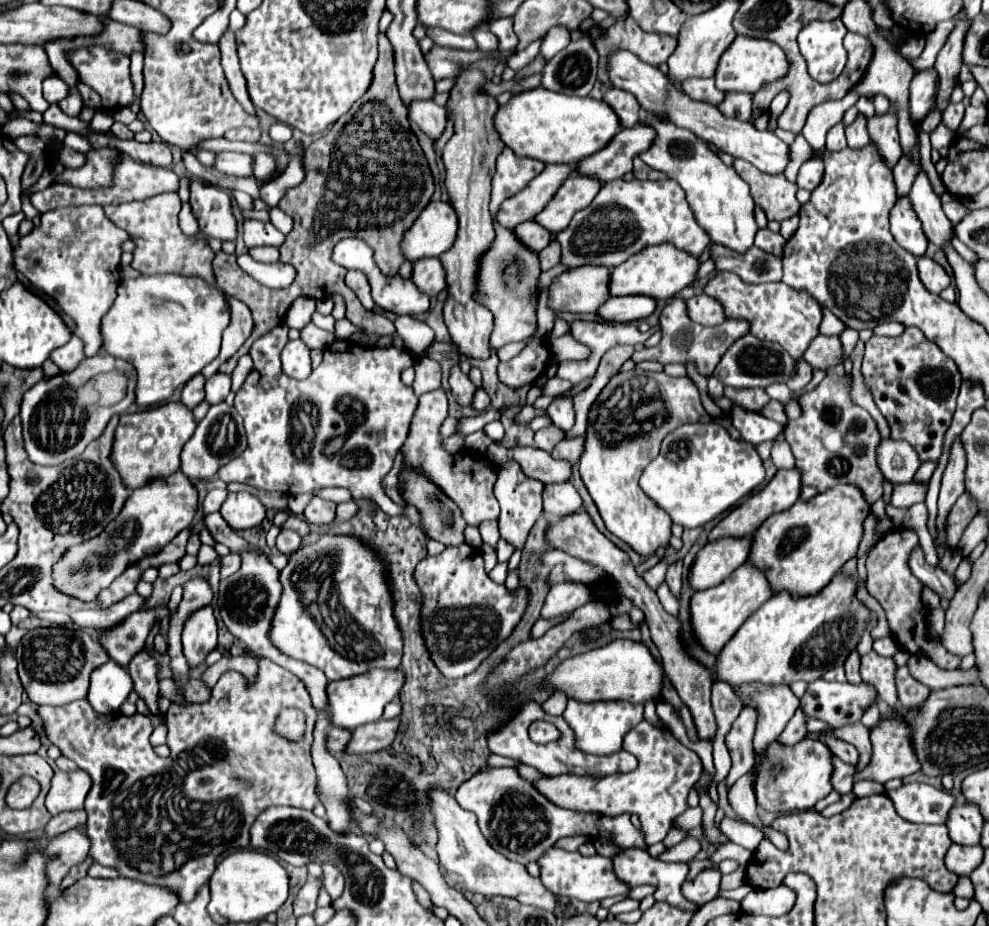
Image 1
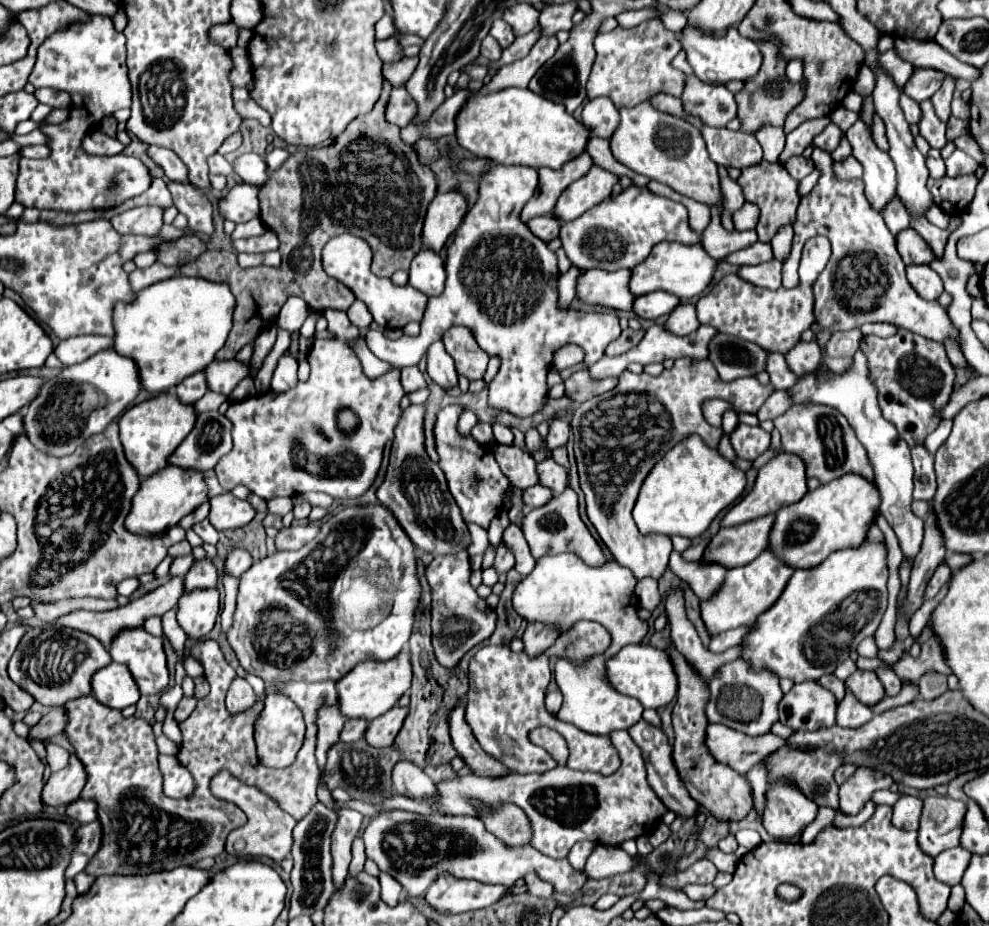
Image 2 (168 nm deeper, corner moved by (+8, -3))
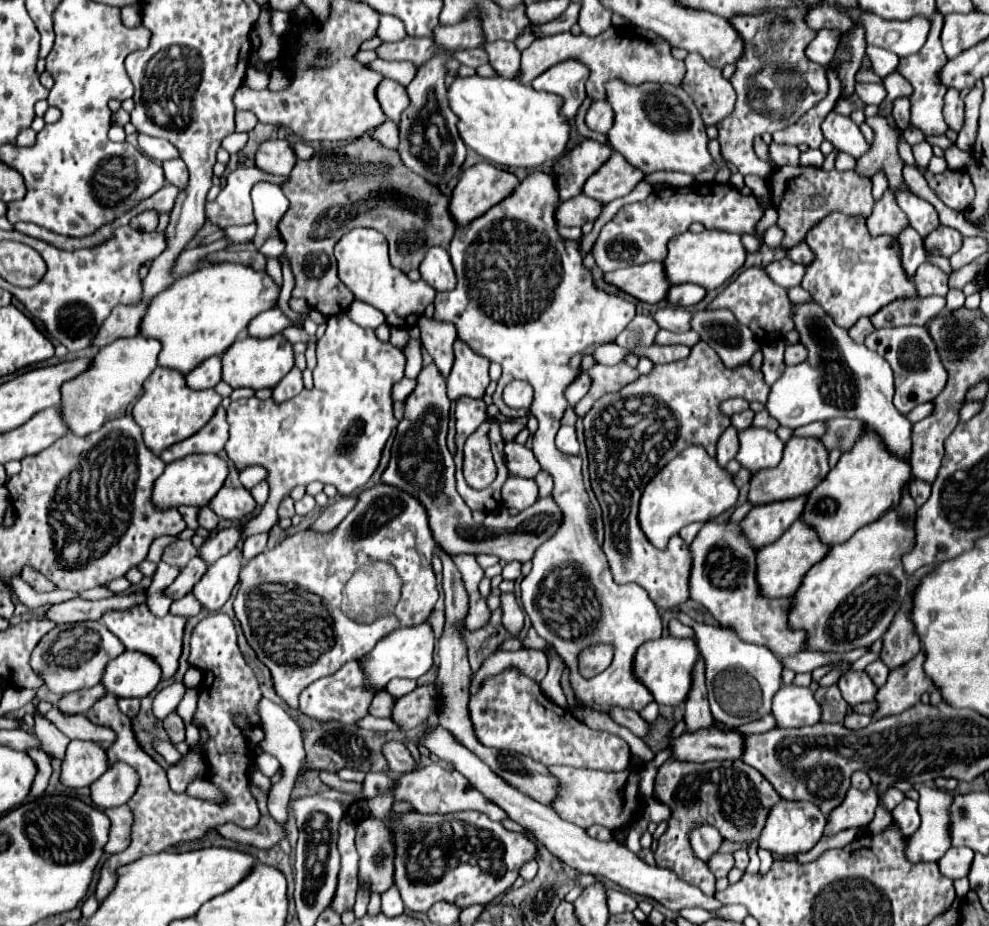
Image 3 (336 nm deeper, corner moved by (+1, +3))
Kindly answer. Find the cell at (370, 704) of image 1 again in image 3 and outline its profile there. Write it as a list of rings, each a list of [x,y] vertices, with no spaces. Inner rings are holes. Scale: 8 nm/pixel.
[[[421,623],[417,627],[405,627],[405,629],[397,629],[395,633],[389,633],[387,637],[383,637],[383,641],[379,641],[371,653],[363,655],[359,659],[367,681],[365,685],[373,691],[379,693],[387,687],[387,683],[395,677],[407,677],[407,679],[419,679],[421,675],[425,675],[431,665],[433,665],[433,645],[435,645],[435,637],[431,633],[431,627],[427,623]],[[411,657],[413,667],[407,667],[407,659]]]

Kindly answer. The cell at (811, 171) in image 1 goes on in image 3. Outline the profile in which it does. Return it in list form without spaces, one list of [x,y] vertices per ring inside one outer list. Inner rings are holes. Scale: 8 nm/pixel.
[[[771,143],[771,159],[775,165],[799,165],[801,151],[793,145],[777,145]]]

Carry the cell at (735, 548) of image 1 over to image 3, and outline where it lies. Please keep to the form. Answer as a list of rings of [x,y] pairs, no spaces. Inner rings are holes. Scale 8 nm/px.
[[[797,497],[753,507],[739,523],[749,545],[753,549],[763,549],[765,545],[777,541],[803,511],[803,501],[805,497]]]

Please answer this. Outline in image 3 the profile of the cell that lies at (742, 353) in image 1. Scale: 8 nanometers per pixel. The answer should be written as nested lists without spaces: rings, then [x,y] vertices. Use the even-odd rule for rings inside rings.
[[[695,311],[693,331],[711,345],[727,369],[749,363],[749,359],[759,351],[759,341],[753,331],[741,325],[727,311]]]

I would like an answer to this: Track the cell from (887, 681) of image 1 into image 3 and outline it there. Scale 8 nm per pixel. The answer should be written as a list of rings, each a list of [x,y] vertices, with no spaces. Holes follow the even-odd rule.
[[[849,671],[839,679],[839,689],[849,705],[857,705],[863,701],[873,701],[879,687],[871,681],[865,671]]]

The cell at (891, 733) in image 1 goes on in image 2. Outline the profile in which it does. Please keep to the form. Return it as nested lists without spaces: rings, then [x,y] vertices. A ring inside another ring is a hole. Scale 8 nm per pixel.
[[[860,767],[848,781],[844,781],[844,785],[840,785],[838,811],[844,815],[858,815],[862,807],[872,799],[874,791],[888,789],[890,785],[892,779],[886,773]]]

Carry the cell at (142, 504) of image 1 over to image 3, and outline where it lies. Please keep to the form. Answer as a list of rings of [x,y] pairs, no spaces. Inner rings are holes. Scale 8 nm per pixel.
[[[195,455],[195,457],[183,457],[173,463],[167,463],[161,477],[157,477],[153,485],[151,501],[157,509],[171,509],[181,505],[195,505],[203,507],[207,505],[215,493],[223,487],[223,481],[227,477],[227,463],[219,459],[217,455]]]

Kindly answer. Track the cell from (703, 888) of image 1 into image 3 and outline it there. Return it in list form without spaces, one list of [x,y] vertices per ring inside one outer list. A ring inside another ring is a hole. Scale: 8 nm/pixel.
[[[715,853],[709,861],[707,861],[711,873],[719,879],[719,877],[727,877],[729,869],[733,867],[733,855],[721,855],[721,853]]]

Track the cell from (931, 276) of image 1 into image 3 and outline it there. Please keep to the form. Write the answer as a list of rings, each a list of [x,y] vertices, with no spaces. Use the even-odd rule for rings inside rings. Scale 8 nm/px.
[[[925,261],[923,265],[919,265],[913,281],[915,287],[919,291],[921,297],[929,297],[929,295],[947,295],[949,287],[947,287],[947,273],[943,273],[937,265]]]

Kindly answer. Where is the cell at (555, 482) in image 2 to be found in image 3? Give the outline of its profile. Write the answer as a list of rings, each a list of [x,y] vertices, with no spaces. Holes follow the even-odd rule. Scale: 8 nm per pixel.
[[[539,471],[539,475],[535,477],[537,485],[539,485],[539,497],[545,497],[551,493],[553,489],[553,481],[551,481],[551,475],[547,471]]]

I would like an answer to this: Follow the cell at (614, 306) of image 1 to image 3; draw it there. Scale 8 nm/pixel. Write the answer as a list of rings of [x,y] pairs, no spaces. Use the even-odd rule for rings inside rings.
[[[683,283],[683,285],[673,285],[669,291],[667,291],[667,301],[671,305],[677,305],[677,307],[689,307],[689,305],[695,305],[699,303],[703,297],[705,297],[705,289],[699,287],[699,285],[693,285],[693,283]]]

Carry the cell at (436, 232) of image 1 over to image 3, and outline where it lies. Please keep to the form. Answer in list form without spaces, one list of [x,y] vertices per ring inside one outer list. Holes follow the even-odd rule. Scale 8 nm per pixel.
[[[477,163],[469,169],[465,169],[459,177],[459,183],[455,185],[451,199],[449,199],[449,213],[451,219],[455,221],[457,227],[465,227],[467,223],[471,223],[475,217],[481,217],[487,209],[491,209],[493,205],[497,205],[503,197],[507,197],[507,193],[511,193],[511,189],[519,183],[519,179],[515,175],[511,175],[509,171],[495,167],[493,163]]]

